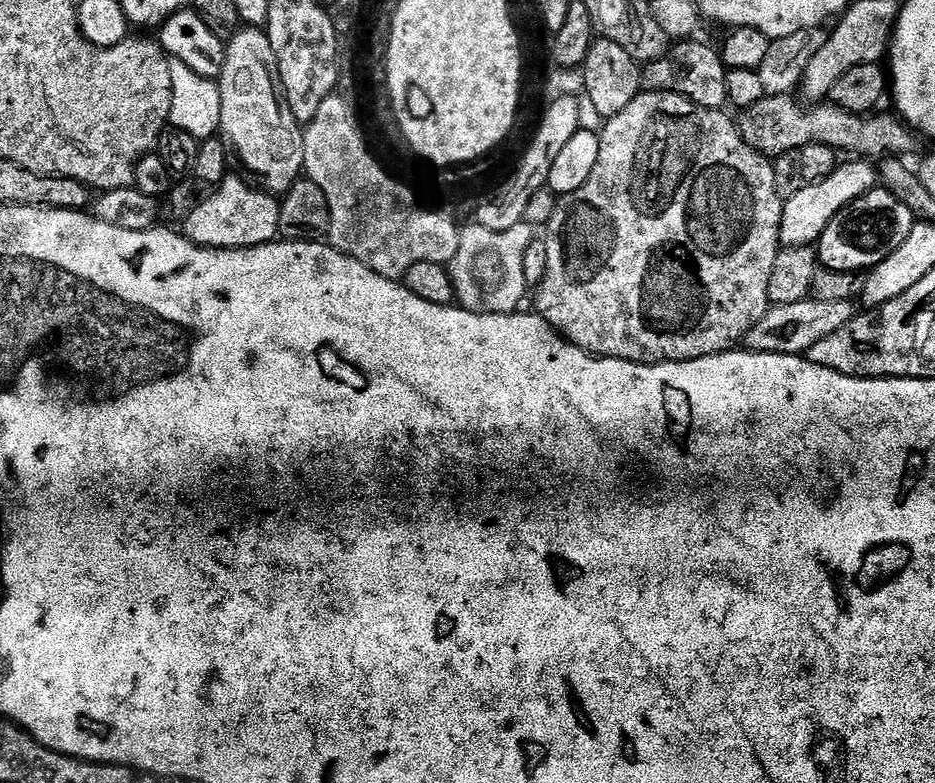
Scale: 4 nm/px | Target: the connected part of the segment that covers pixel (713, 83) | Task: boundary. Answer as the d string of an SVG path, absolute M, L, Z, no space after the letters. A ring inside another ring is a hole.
M689 38L673 43L662 58L652 61L643 69L643 83L657 92L677 92L703 108L723 109L728 104L724 63L715 47L699 44L698 41Z

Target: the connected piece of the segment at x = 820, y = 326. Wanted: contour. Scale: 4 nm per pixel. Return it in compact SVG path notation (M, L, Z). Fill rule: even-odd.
M809 298L802 302L790 302L790 306L777 304L769 307L768 312L746 334L742 344L747 351L761 352L762 354L790 354L791 356L803 356L817 342L822 342L822 338L830 338L846 322L850 322L858 315L858 304L856 300L847 300L846 302L822 302L815 298Z

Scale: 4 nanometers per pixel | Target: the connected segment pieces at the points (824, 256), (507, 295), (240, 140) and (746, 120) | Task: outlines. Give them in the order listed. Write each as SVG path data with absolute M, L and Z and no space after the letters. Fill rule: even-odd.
M877 186L834 214L830 226L826 226L818 241L819 263L830 270L863 273L894 254L894 250L906 242L913 223L912 211L902 206L887 188Z
M475 222L469 224L469 228L465 227L460 233L458 252L446 266L456 291L455 303L467 312L478 314L517 311L523 305L520 303L524 300L524 291L530 288L526 274L522 274L522 257L534 238L534 229L523 223L495 232Z
M241 27L226 41L224 65L218 77L221 94L221 122L218 131L231 163L258 188L273 194L283 194L301 179L304 172L304 134L301 125L287 110L282 111L278 95L278 80L274 75L276 59L270 38L264 28Z
M792 94L764 96L762 102L754 102L754 106L739 113L738 127L742 138L755 152L775 158L783 152L795 152L811 144L825 144L835 148L837 153L852 152L848 154L860 158L904 158L907 152L916 148L917 133L891 111L880 110L875 114L859 116L831 102L807 104L799 99L796 101L796 98Z

